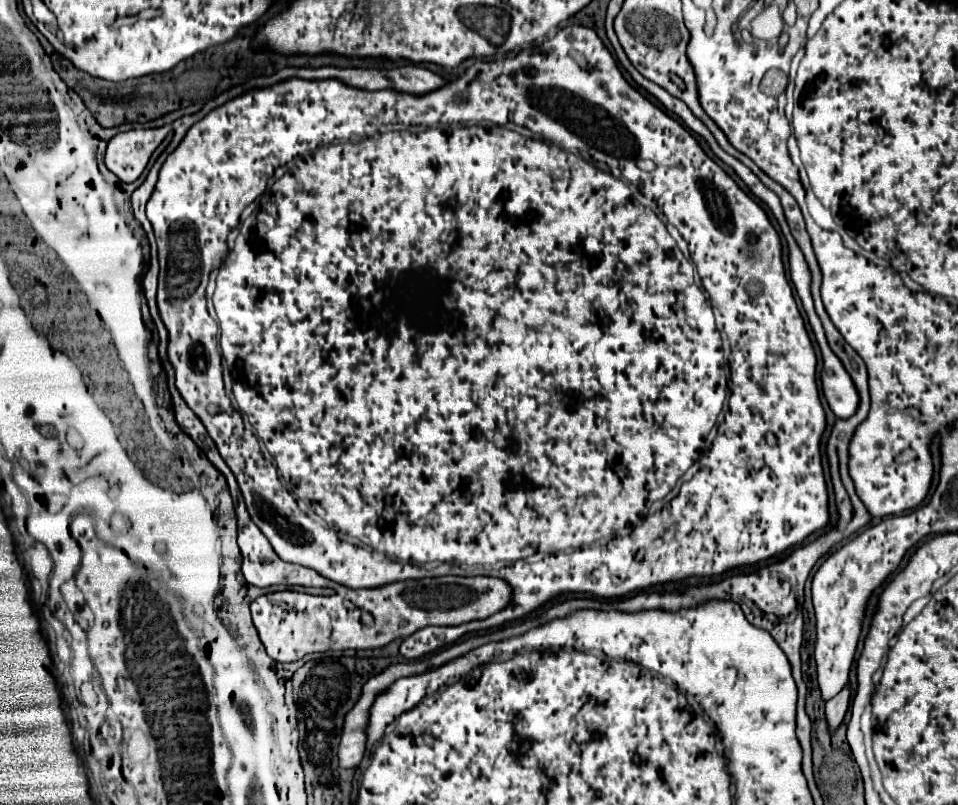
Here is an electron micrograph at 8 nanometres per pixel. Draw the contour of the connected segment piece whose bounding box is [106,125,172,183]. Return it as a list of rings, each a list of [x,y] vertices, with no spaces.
[[[164,125],[160,129],[134,129],[126,133],[118,133],[110,139],[106,149],[106,167],[122,181],[136,181],[144,167],[148,165],[150,155],[164,141],[164,137],[172,131],[172,125]]]

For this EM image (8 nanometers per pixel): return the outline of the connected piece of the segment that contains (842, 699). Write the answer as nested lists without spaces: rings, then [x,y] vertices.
[[[844,687],[844,691],[840,691],[834,699],[830,699],[826,703],[824,715],[826,715],[826,723],[830,727],[830,733],[834,733],[842,725],[846,709],[848,709],[848,701],[850,701],[850,689]]]

